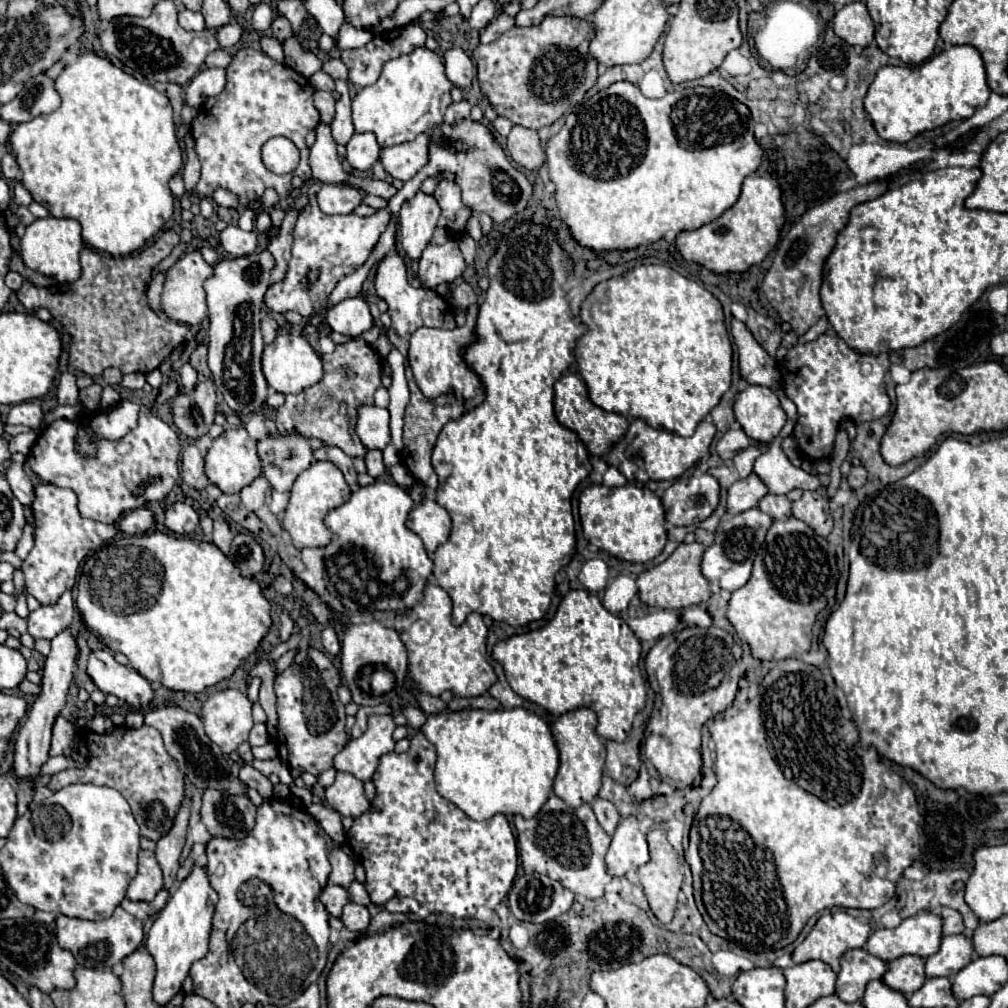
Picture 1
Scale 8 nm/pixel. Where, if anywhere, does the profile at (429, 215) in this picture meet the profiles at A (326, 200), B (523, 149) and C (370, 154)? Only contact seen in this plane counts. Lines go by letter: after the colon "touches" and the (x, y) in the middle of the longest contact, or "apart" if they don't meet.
A: apart
B: apart
C: apart

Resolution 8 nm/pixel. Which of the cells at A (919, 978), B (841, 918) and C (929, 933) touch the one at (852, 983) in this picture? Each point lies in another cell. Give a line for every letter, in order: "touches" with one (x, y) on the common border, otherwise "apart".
A: touches (886, 971)
B: touches (844, 953)
C: touches (875, 955)

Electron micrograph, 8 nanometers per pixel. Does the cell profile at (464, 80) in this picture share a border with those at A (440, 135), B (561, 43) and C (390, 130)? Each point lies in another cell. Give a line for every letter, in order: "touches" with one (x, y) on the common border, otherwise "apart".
A: apart
B: touches (475, 66)
C: touches (445, 72)

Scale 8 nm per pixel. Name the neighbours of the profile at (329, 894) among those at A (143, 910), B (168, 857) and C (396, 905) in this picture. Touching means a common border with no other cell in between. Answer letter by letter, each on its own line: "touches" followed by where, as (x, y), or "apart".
A: apart
B: apart
C: apart

